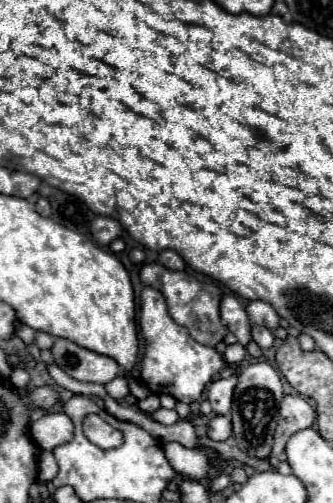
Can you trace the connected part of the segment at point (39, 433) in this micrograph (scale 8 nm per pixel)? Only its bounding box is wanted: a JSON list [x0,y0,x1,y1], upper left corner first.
[31,413,73,451]

